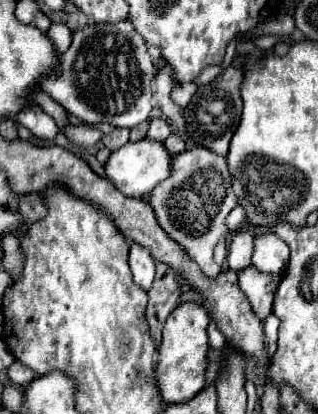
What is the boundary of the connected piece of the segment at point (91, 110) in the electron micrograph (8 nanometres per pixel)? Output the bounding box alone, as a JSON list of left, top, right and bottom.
[39,21,153,127]

